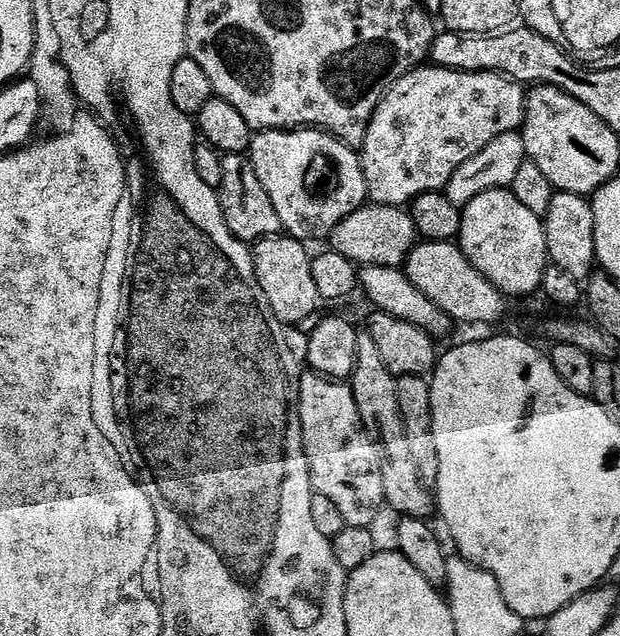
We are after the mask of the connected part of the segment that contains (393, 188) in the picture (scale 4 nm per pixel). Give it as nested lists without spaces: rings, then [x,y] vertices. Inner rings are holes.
[[[418,66],[406,72],[390,86],[377,109],[373,111],[373,117],[367,126],[359,155],[365,185],[369,191],[368,199],[374,204],[399,208],[412,205],[419,194],[444,190],[451,174],[455,174],[455,170],[459,170],[459,166],[463,166],[463,162],[467,162],[471,154],[479,154],[479,150],[483,150],[487,142],[508,132],[516,132],[525,123],[526,93],[518,90],[516,80],[510,80],[508,76],[501,76],[497,72],[461,72],[448,66],[442,66],[441,69],[425,67]],[[497,112],[505,112],[509,119],[498,128]]]

